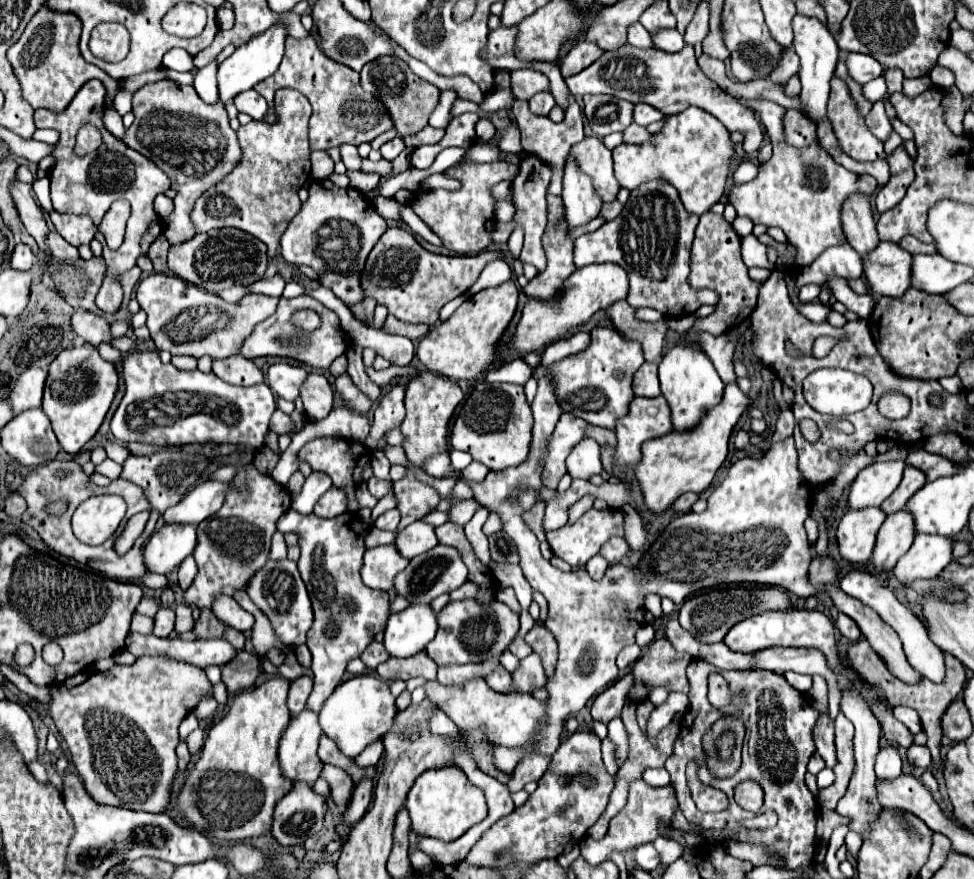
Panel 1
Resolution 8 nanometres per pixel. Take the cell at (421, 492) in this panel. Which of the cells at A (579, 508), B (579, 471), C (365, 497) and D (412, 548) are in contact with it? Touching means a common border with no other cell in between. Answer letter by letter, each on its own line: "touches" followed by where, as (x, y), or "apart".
A: apart
B: apart
C: apart
D: touches (410, 523)

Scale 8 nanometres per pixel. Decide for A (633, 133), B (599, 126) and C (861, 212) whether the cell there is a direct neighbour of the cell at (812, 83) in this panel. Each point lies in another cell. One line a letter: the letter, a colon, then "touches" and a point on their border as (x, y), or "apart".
A: apart
B: apart
C: apart

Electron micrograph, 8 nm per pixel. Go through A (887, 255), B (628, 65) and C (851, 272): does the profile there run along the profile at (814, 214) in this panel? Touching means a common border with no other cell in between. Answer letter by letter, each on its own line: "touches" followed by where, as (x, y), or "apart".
A: apart
B: touches (756, 116)
C: touches (820, 253)

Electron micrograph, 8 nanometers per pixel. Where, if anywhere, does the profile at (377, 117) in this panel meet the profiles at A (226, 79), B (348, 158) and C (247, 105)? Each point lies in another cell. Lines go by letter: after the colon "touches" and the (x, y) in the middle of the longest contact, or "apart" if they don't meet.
A: touches (278, 65)
B: touches (349, 144)
C: touches (263, 97)

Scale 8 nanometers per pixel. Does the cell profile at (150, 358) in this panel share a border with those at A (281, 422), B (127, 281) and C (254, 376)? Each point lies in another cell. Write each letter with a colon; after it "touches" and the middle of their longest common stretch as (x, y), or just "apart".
A: touches (269, 419)
B: apart
C: touches (234, 383)

